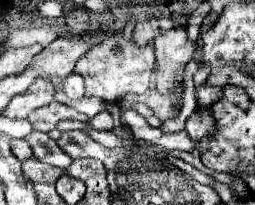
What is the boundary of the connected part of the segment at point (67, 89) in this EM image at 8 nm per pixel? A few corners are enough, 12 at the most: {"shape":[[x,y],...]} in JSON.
{"shape":[[77,74],[63,80],[63,92],[71,100],[83,98],[83,78]]}

